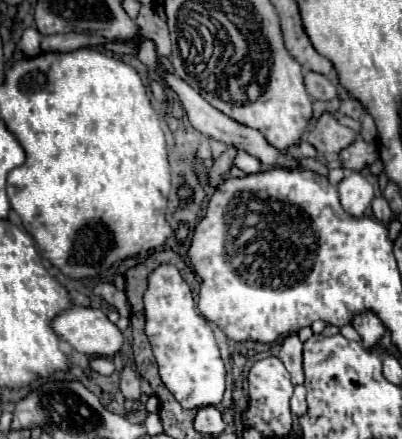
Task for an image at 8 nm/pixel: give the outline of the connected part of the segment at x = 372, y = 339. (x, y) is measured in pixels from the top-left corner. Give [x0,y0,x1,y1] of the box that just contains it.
[352,313,384,349]

